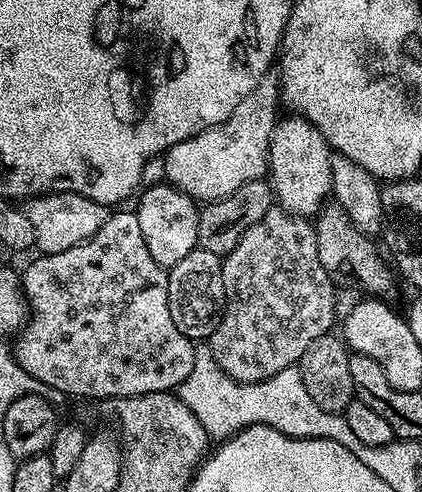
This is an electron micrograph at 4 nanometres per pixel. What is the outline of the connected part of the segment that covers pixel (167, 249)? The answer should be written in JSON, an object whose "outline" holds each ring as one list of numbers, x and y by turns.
{"outline":[[165,182,154,184,146,193,144,192,137,197,139,200,136,215,140,222,140,231,144,234,148,254,152,254,152,258,161,268,169,270,172,266,176,266,176,262,180,262,180,258,184,258,198,247,200,204,188,194,181,192,179,188,174,188]]}

